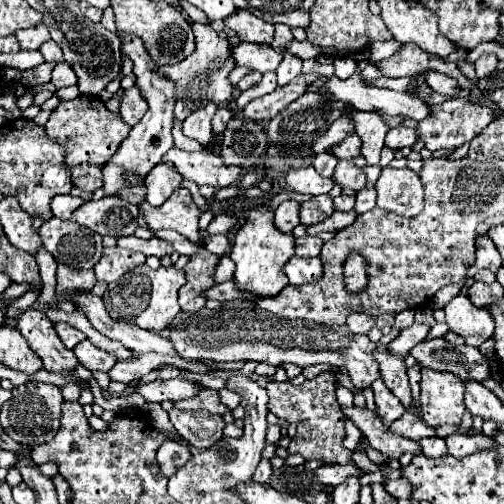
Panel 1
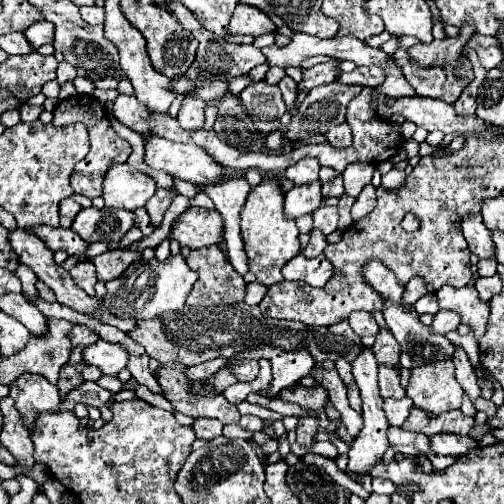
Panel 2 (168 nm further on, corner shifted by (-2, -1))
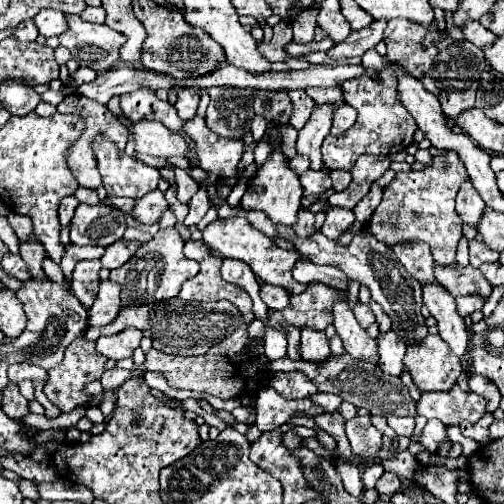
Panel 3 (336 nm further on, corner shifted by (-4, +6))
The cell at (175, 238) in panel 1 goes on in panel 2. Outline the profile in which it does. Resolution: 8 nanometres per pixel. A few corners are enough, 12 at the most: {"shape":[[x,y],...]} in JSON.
{"shape":[[145,208],[135,210],[137,220],[135,226],[145,234],[151,236],[155,226],[149,220]]}

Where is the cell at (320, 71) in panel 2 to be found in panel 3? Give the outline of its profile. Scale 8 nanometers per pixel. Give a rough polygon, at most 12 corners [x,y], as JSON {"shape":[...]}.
{"shape":[[387,21],[353,31],[327,51],[329,59],[361,57],[383,39]]}

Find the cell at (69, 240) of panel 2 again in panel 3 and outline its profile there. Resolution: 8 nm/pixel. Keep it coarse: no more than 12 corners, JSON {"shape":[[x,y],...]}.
{"shape":[[11,211],[7,221],[21,241],[33,239],[31,219]]}

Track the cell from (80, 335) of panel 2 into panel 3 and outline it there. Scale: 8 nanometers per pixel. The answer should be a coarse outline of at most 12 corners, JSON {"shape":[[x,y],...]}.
{"shape":[[101,281],[89,309],[91,327],[109,325],[121,309],[119,283]]}

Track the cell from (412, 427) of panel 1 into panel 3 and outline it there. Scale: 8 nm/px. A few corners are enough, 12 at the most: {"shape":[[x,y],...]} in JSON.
{"shape":[[451,391],[423,393],[417,415],[443,425],[479,421],[487,399]]}

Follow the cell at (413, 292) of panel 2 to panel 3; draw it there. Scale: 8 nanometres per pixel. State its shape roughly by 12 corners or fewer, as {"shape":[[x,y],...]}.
{"shape":[[423,241],[391,247],[417,281],[433,281],[431,249]]}

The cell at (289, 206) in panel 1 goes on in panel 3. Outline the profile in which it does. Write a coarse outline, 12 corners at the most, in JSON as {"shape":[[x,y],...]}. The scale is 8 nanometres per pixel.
{"shape":[[307,169],[299,175],[305,195],[331,189],[331,177]]}

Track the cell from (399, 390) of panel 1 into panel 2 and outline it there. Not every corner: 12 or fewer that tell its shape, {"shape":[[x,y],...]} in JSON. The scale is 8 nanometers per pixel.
{"shape":[[381,328],[373,344],[379,364],[399,368],[401,346]]}

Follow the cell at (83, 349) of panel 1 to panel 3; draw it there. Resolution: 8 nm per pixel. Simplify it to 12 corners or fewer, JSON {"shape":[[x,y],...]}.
{"shape":[[135,327],[99,337],[97,349],[109,359],[127,359],[143,333]]}

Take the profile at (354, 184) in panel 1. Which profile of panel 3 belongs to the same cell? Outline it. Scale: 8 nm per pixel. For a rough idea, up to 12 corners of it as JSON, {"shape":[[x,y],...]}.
{"shape":[[359,157],[353,181],[375,183],[391,165],[391,157]]}

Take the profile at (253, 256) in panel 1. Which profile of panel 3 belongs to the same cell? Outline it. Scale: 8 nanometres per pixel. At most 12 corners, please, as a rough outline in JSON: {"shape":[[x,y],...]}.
{"shape":[[273,151],[241,199],[293,227],[301,207],[299,175]]}

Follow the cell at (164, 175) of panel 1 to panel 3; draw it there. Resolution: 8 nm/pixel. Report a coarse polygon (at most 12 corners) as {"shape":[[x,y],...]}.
{"shape":[[159,189],[135,201],[131,217],[153,225],[167,209]]}

